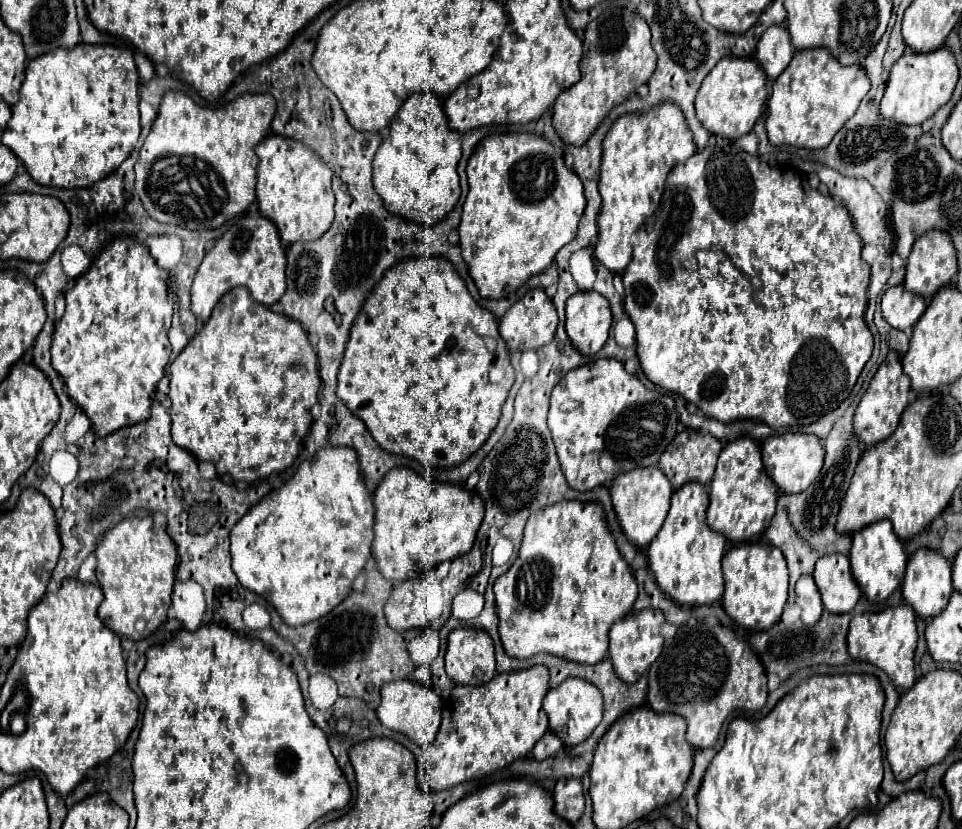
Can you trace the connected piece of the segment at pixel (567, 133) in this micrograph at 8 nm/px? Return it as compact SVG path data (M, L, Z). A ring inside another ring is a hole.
M606 9L600 17L596 17L594 21L588 23L588 29L584 35L584 57L582 57L580 69L582 69L580 81L576 85L572 85L570 89L566 89L564 93L560 93L560 97L554 101L554 117L552 117L554 129L564 139L564 143L570 143L570 145L586 143L586 139L596 131L596 127L602 123L606 113L614 105L622 103L640 85L644 85L650 79L650 75L654 73L656 53L652 51L650 29L648 29L646 21L638 13L632 13L628 9Z

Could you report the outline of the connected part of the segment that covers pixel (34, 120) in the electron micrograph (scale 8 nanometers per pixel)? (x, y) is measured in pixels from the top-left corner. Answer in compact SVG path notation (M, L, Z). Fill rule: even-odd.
M78 43L72 49L64 49L58 47L50 53L44 53L36 59L28 61L26 67L26 79L22 83L20 89L20 101L16 105L12 105L12 117L4 129L2 135L2 143L6 147L10 147L18 159L22 159L26 171L30 173L30 177L40 183L40 185L50 185L50 187L64 187L64 189L78 189L78 187L90 187L94 181L106 177L108 173L112 173L116 167L120 167L120 163L130 155L130 151L134 149L138 137L140 137L140 123L138 123L138 87L140 87L140 77L136 71L136 63L132 57L132 51L128 47L120 49L120 47L112 47L112 45L88 45L88 43Z

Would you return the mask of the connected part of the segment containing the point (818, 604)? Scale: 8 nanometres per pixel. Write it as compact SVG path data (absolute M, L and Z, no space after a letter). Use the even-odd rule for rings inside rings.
M812 575L800 577L800 581L796 581L796 605L802 609L804 625L814 625L820 619L824 607Z

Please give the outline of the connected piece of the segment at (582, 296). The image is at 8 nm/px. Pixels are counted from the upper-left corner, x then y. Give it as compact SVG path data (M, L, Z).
M578 291L566 301L566 333L584 355L596 355L612 325L608 299L596 291Z

